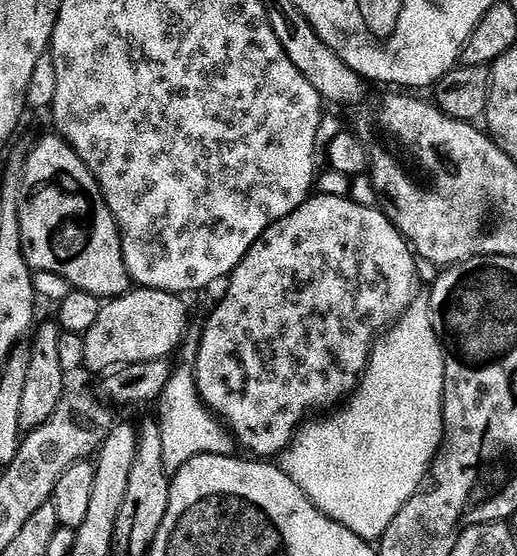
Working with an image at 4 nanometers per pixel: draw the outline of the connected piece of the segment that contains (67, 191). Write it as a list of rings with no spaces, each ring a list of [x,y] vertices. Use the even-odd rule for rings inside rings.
[[[59,136],[44,138],[26,156],[22,196],[20,197],[20,231],[25,258],[33,271],[52,272],[68,280],[73,288],[90,292],[102,300],[128,293],[130,279],[124,263],[120,229],[102,196],[90,168],[74,152],[69,142]]]

